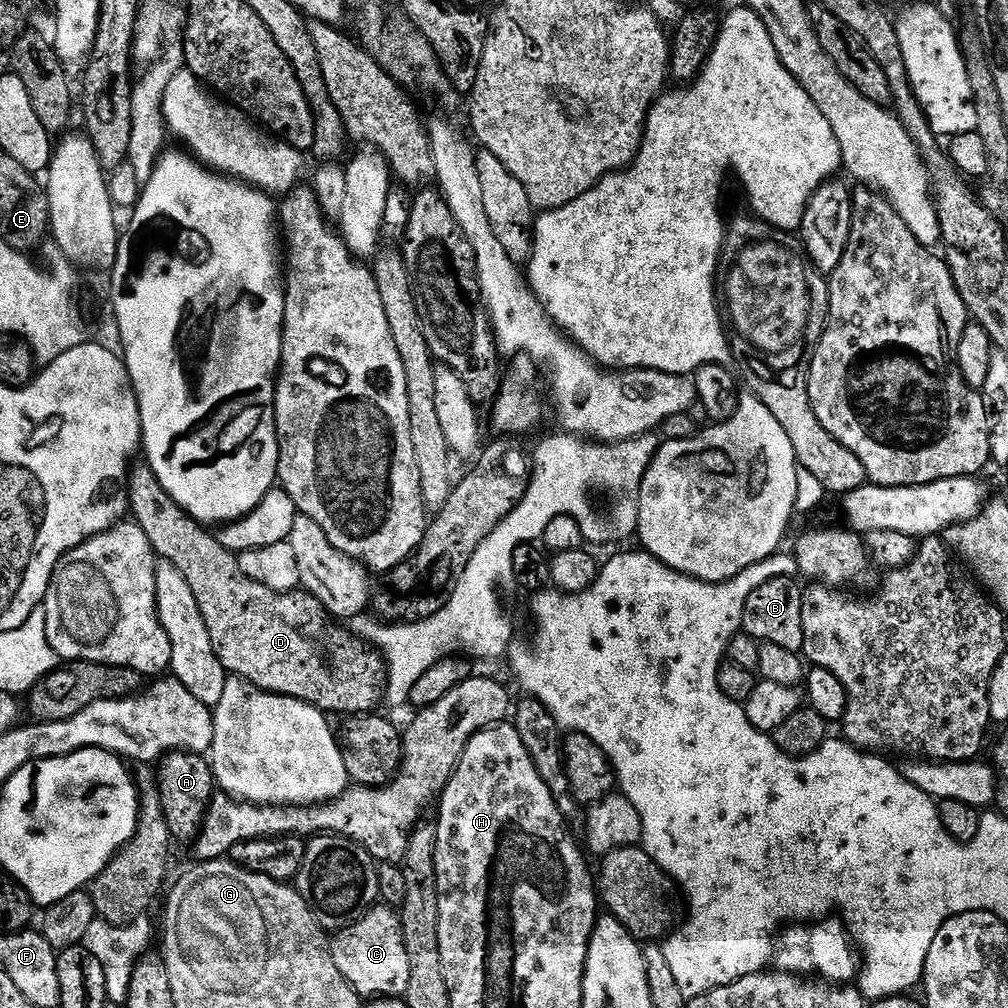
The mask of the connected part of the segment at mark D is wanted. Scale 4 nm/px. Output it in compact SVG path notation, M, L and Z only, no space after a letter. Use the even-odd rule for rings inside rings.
M137 463L131 469L126 481L126 491L131 519L140 527L142 534L150 538L152 551L163 563L173 564L180 571L180 576L186 578L186 586L194 590L198 610L202 612L206 630L210 630L214 654L218 654L225 672L261 688L263 692L273 692L279 696L289 696L313 704L325 714L368 714L375 709L372 707L379 700L385 699L386 664L381 653L365 646L359 639L351 640L340 628L328 628L330 617L318 598L305 590L275 592L246 578L236 561L237 553L226 550L226 546L220 544L219 535L212 533L211 536L208 533L211 531L205 525L184 513L170 498L170 494L162 490L147 463ZM320 632L324 632L328 664L320 657Z

